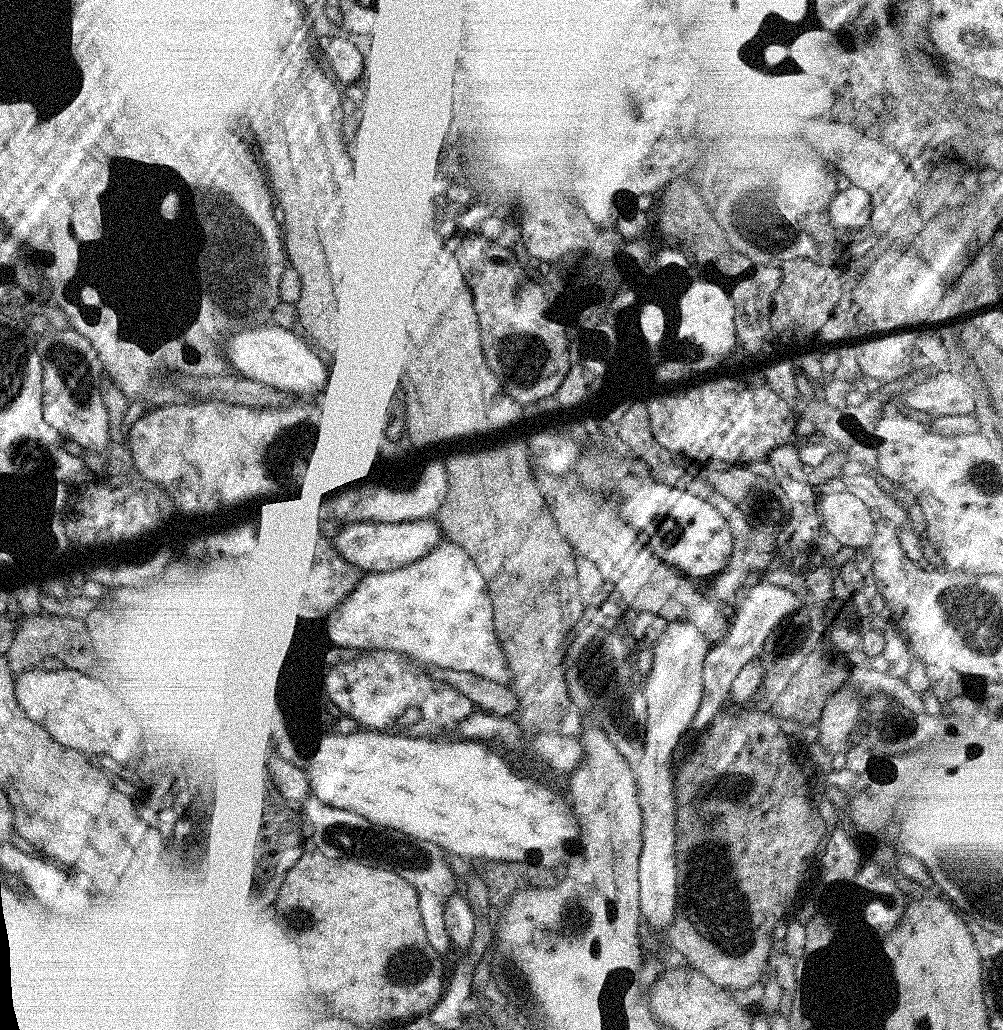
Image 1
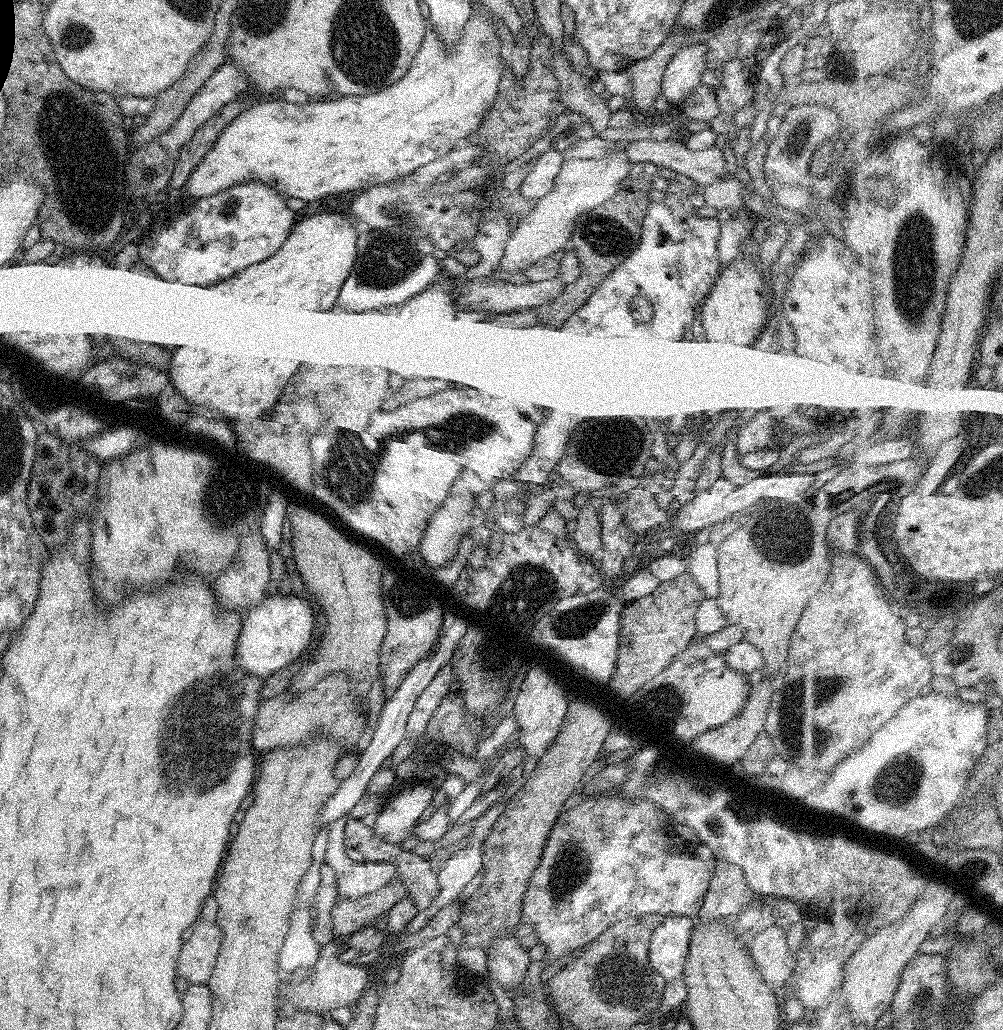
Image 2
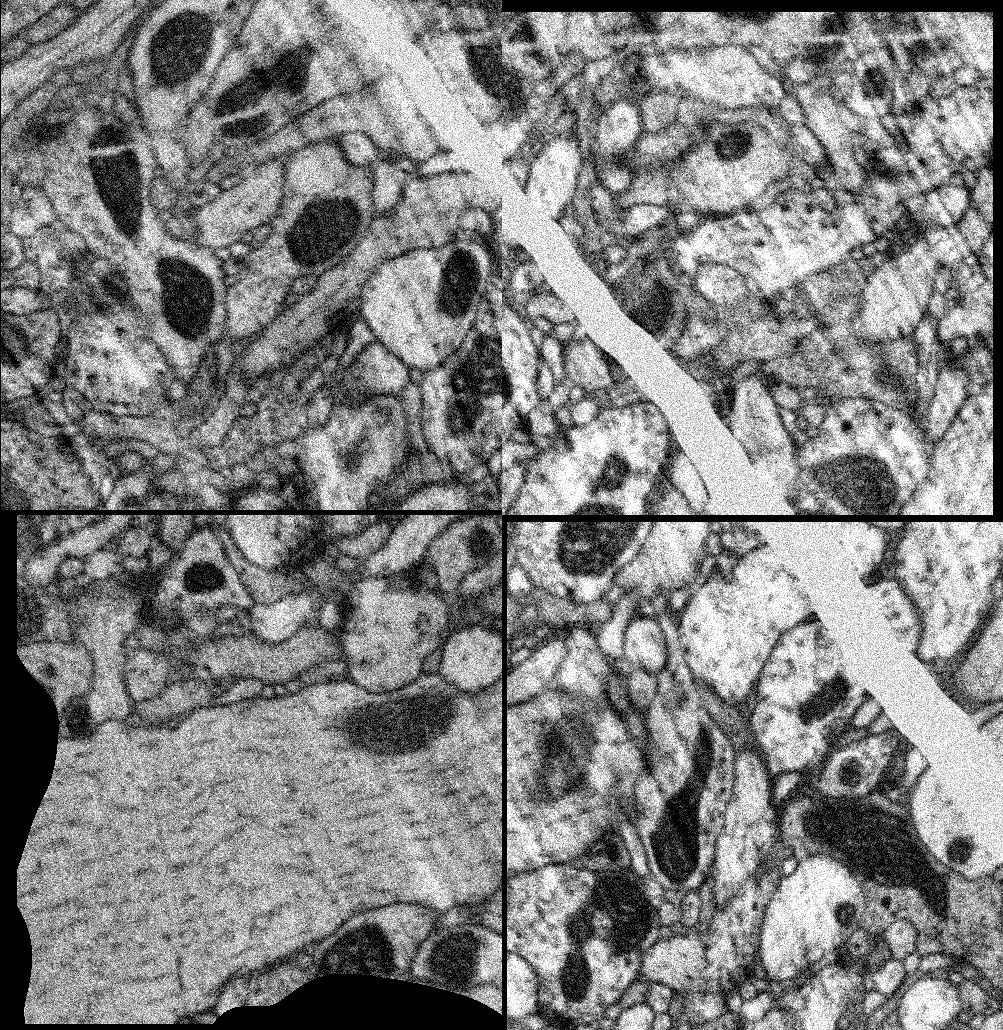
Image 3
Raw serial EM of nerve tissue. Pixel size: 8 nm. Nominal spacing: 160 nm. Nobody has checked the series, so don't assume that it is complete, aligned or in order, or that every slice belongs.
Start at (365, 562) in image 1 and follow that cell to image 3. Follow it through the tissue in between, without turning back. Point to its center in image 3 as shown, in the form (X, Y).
(644, 646)

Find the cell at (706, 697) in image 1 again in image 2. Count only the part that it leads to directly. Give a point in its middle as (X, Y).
(479, 295)

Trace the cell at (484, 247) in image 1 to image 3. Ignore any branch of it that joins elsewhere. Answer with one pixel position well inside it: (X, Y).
(466, 547)

